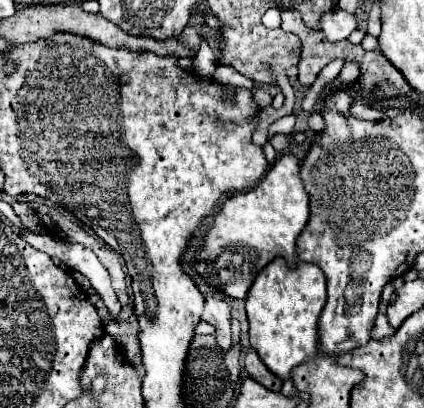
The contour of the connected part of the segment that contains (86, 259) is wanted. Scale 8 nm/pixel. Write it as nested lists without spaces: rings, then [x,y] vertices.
[[[21,231],[21,237],[35,249],[45,251],[51,257],[57,257],[63,265],[67,265],[69,269],[81,271],[91,285],[95,287],[95,291],[101,295],[103,303],[107,305],[109,313],[113,315],[113,321],[119,321],[119,313],[121,313],[121,303],[111,287],[111,279],[107,269],[101,265],[101,261],[83,245],[73,245],[67,241],[59,241],[51,235],[45,233],[33,233],[33,231]]]

